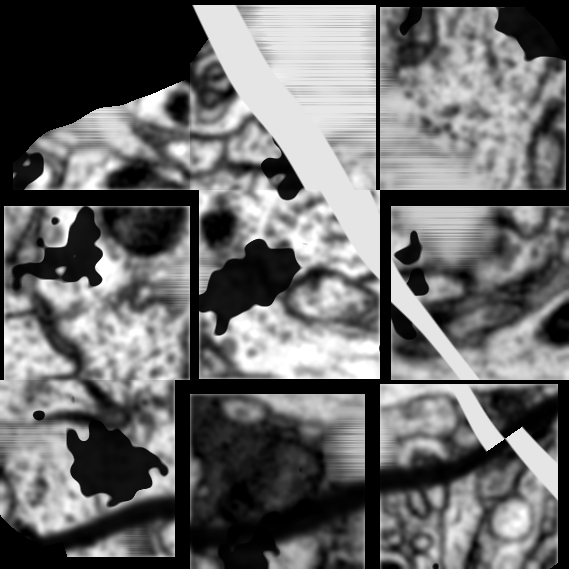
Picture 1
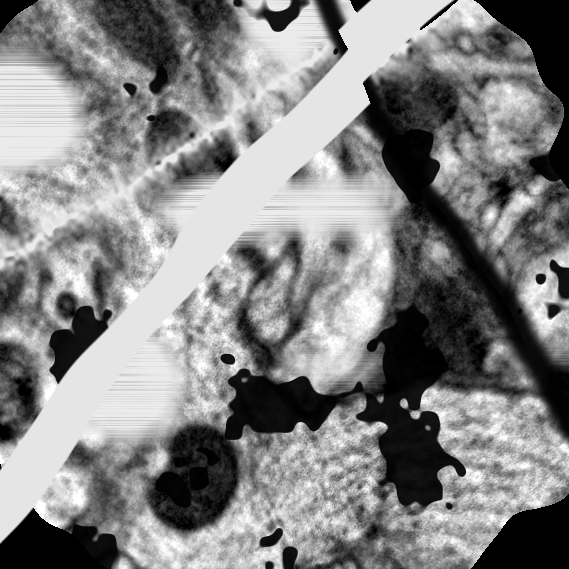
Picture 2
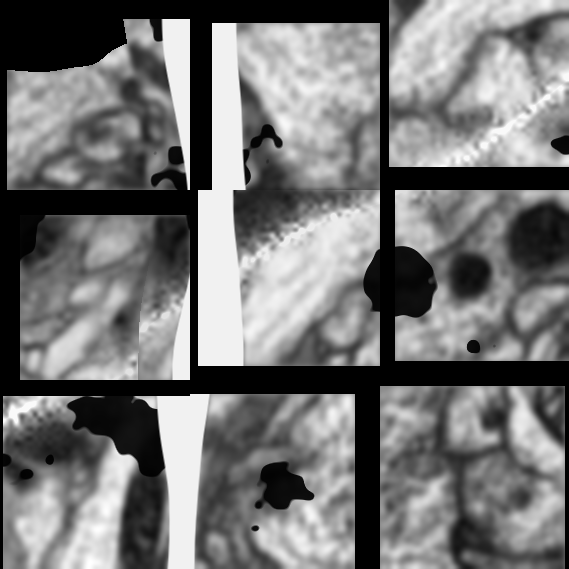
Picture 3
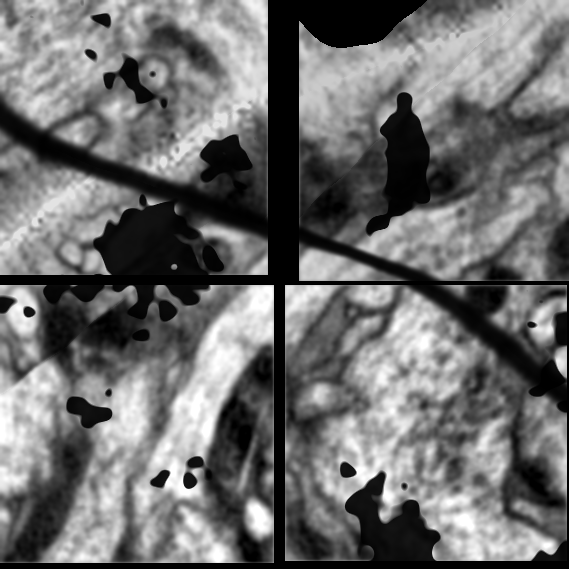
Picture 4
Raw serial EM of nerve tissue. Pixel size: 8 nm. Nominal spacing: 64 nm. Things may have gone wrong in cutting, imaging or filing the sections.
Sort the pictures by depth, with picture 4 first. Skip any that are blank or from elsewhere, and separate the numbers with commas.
4, 3, 1, 2

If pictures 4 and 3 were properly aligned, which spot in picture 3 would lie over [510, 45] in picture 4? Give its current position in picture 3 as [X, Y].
[441, 54]

